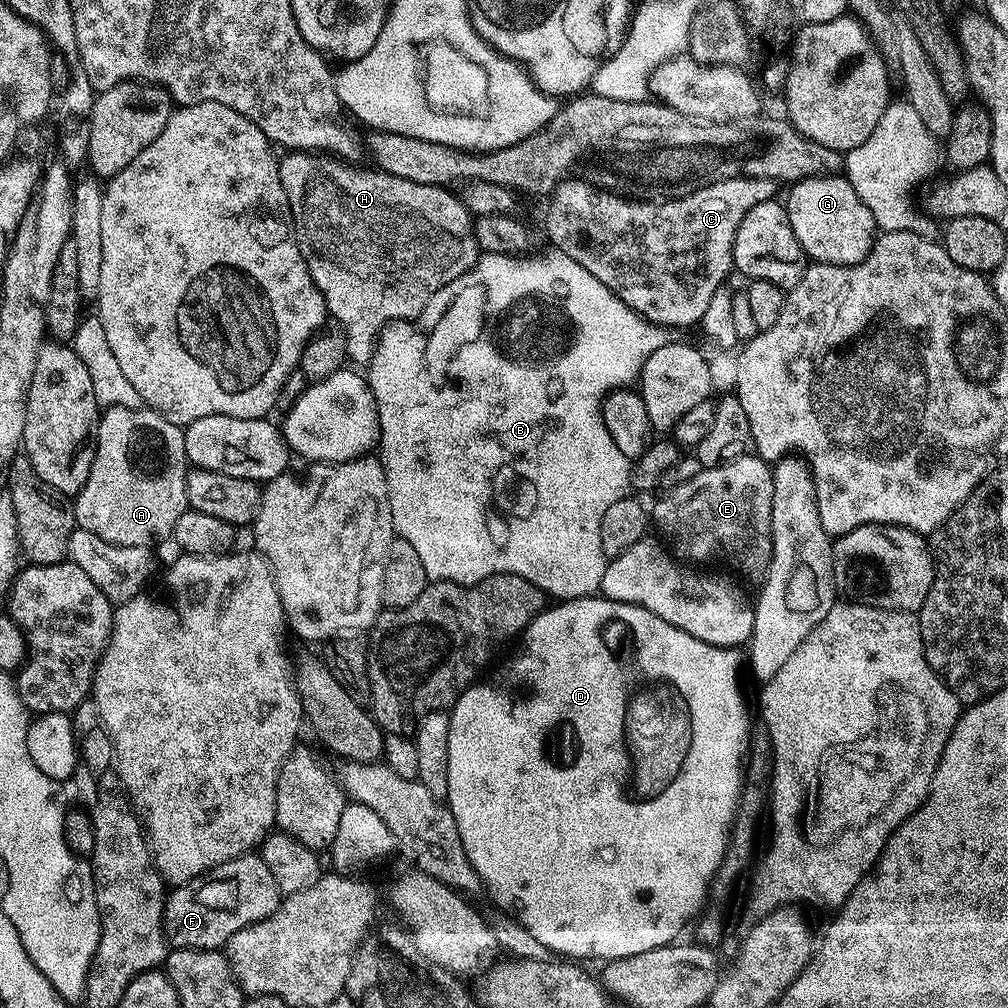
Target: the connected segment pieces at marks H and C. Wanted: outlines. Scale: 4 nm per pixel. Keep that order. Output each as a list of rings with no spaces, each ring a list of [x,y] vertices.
[[[299,150],[289,151],[279,157],[280,161],[280,181],[282,190],[286,190],[288,205],[292,211],[292,226],[296,233],[296,244],[300,247],[302,258],[310,270],[310,278],[314,278],[314,286],[322,294],[322,298],[328,307],[329,317],[338,325],[346,338],[346,350],[348,360],[353,365],[361,364],[367,366],[372,361],[373,354],[376,353],[376,342],[380,339],[381,332],[389,324],[397,322],[411,322],[422,314],[422,310],[430,302],[438,290],[442,290],[450,282],[454,282],[462,274],[471,272],[482,253],[480,243],[476,241],[476,225],[474,216],[469,212],[463,199],[455,191],[438,186],[422,186],[422,182],[410,182],[406,178],[391,176],[388,172],[373,170],[373,172],[358,172],[356,167],[339,162],[337,159],[323,154],[313,154],[312,152],[302,152]]]
[[[743,176],[700,188],[680,200],[652,203],[603,192],[584,180],[564,180],[547,201],[548,236],[559,255],[574,258],[578,266],[586,266],[602,286],[622,298],[630,310],[643,316],[649,324],[659,324],[669,330],[688,328],[691,324],[693,327],[699,325],[702,314],[706,314],[710,298],[725,287],[724,279],[733,275],[734,238],[742,218],[746,218],[754,206],[773,199],[777,195],[776,188],[777,181]]]

